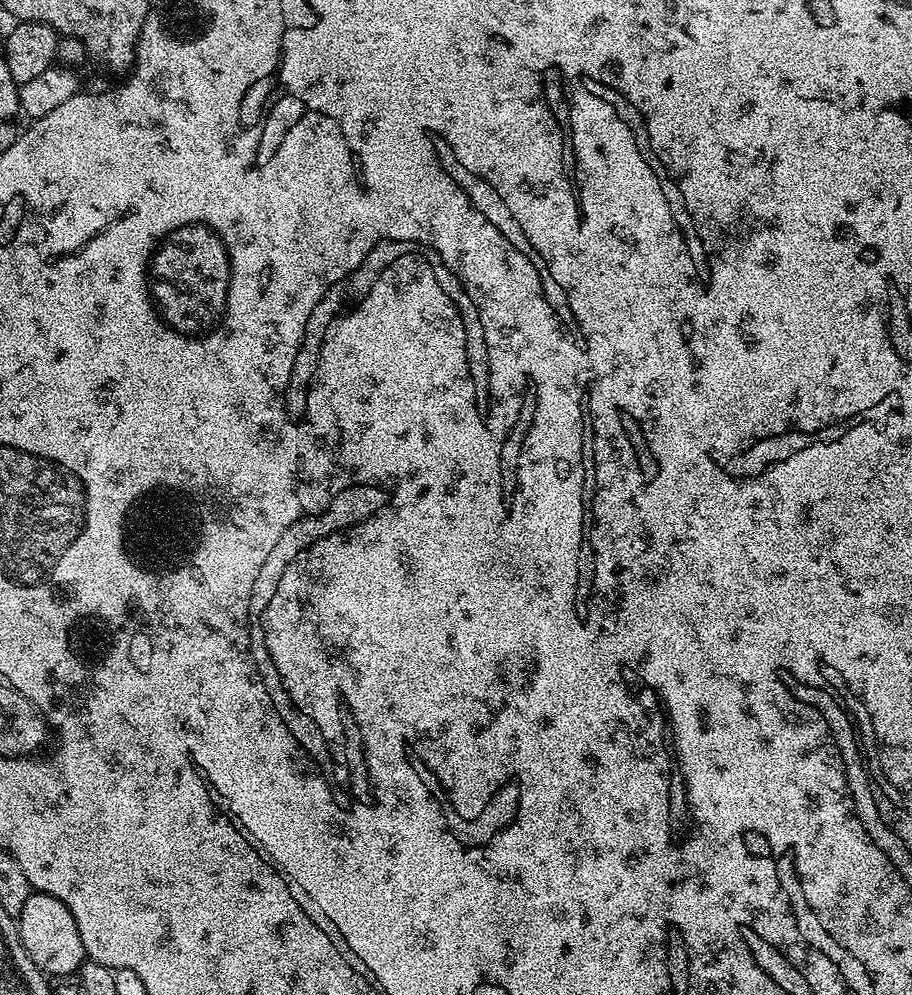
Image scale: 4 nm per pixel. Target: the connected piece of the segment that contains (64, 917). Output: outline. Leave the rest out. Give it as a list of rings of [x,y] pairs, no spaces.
[[[33,892],[17,917],[19,938],[27,956],[44,975],[55,978],[73,975],[85,963],[85,947],[70,910],[52,895]]]

